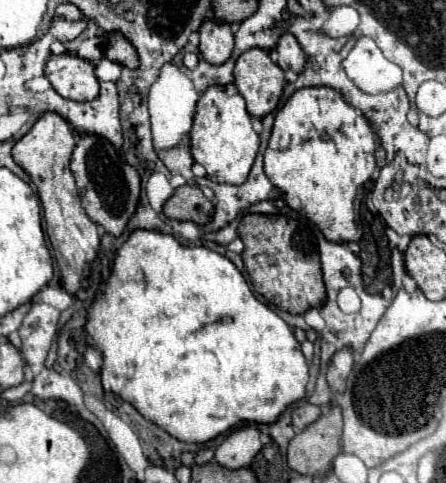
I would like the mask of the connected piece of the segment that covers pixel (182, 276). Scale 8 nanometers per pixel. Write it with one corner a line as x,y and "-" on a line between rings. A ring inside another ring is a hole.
135,229
127,237
127,241
117,249
113,269
109,277
99,285
97,295
87,309
87,323
85,331
93,341
93,347
103,355
103,365
99,371
101,383
105,391
111,391
119,395
123,401
131,403
139,413
143,413
145,419
153,421
157,427
165,429
171,437
187,443
205,443
209,439
215,439
217,435
225,433
233,425
241,421
253,421
253,423
273,423
287,405
299,401
305,395
305,385
309,379
307,366
311,361
305,361
301,353
301,345
297,343
293,329
265,303
259,303
253,291
249,289
245,277
239,273
239,269
221,253
211,251
203,245
183,245
173,235
161,233
155,229

